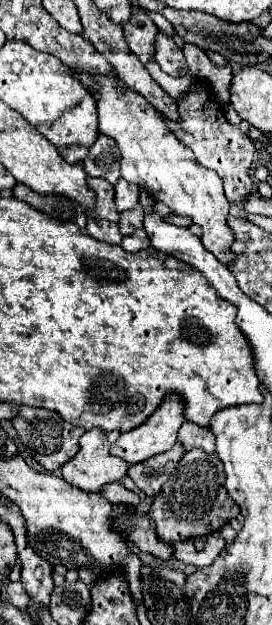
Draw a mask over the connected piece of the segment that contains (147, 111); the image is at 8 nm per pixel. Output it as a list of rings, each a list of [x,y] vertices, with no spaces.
[[[70,68],[72,76],[96,98],[100,132],[116,140],[116,146],[122,154],[122,178],[130,184],[148,188],[156,202],[164,202],[172,214],[190,216],[194,224],[202,228],[202,244],[210,250],[222,264],[232,264],[234,254],[230,252],[232,234],[228,232],[228,200],[222,190],[222,180],[216,172],[202,168],[190,148],[186,148],[166,126],[164,118],[148,104],[144,96],[134,92],[128,86],[116,86],[112,76],[100,76],[98,72],[82,72]]]

